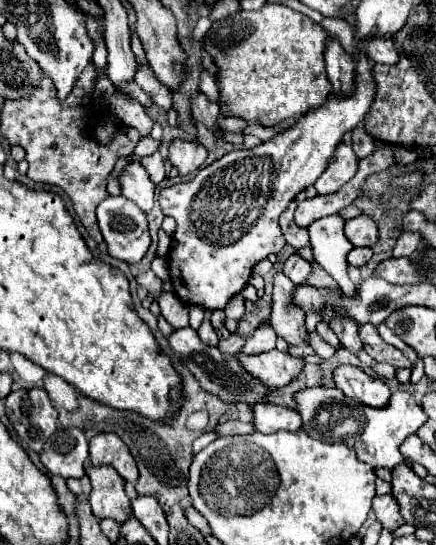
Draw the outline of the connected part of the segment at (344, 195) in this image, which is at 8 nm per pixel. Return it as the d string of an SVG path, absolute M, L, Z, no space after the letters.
M358 173L358 175L354 175L354 179L350 183L346 183L340 191L336 191L332 195L316 195L314 199L300 201L296 207L296 213L294 213L296 225L308 227L312 221L334 215L340 209L348 207L352 203L352 199L356 199L360 195L360 187L362 187L364 179L366 179L366 175Z

